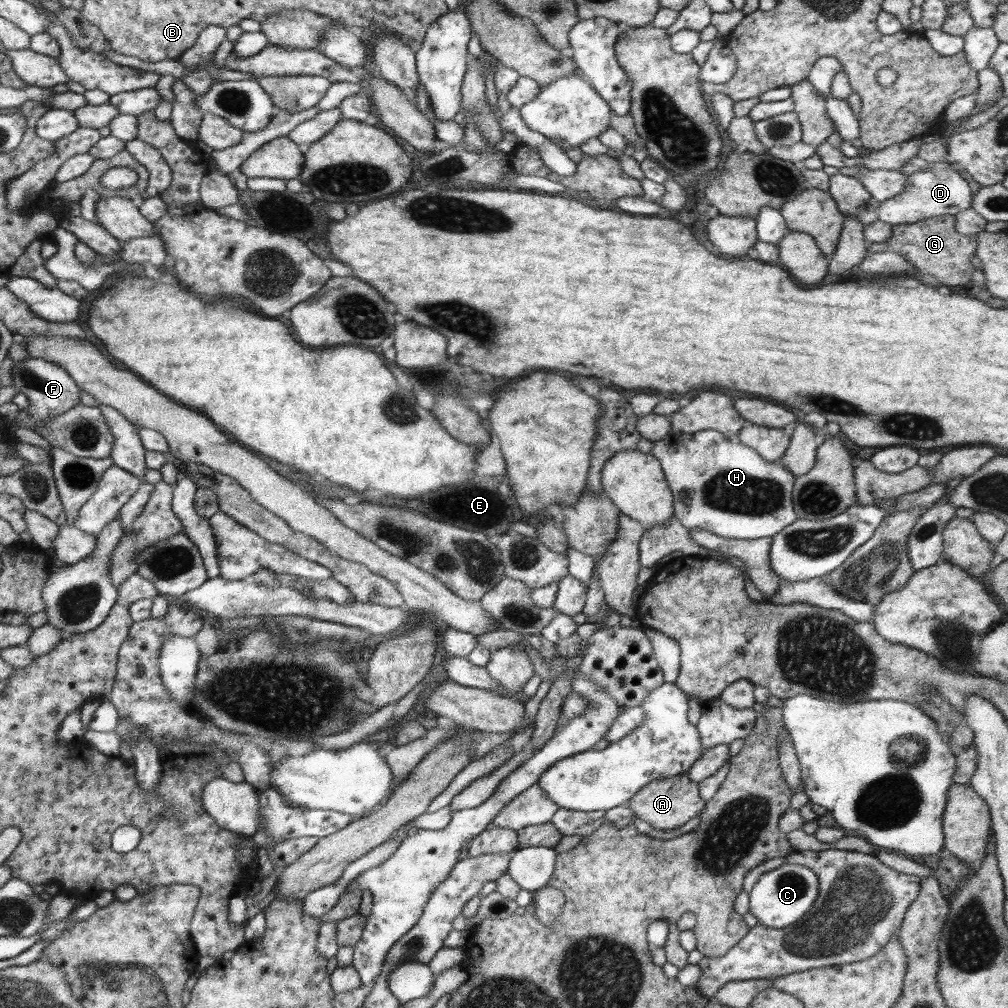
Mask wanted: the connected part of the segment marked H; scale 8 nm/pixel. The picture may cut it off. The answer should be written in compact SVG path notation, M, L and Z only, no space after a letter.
M701 430L692 434L670 432L662 440L654 441L650 454L660 462L673 496L674 516L690 530L710 530L722 538L755 540L772 537L784 527L798 520L792 505L796 475L788 471L780 460L766 461L754 448L739 440L726 438L720 431Z

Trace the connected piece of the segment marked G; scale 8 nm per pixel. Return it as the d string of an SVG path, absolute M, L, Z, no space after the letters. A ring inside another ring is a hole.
M952 215L936 216L914 224L897 224L892 227L892 236L881 243L869 243L868 253L890 251L902 255L910 261L913 268L922 274L928 274L944 286L962 286L971 280L976 263L976 235L964 236L955 229Z

